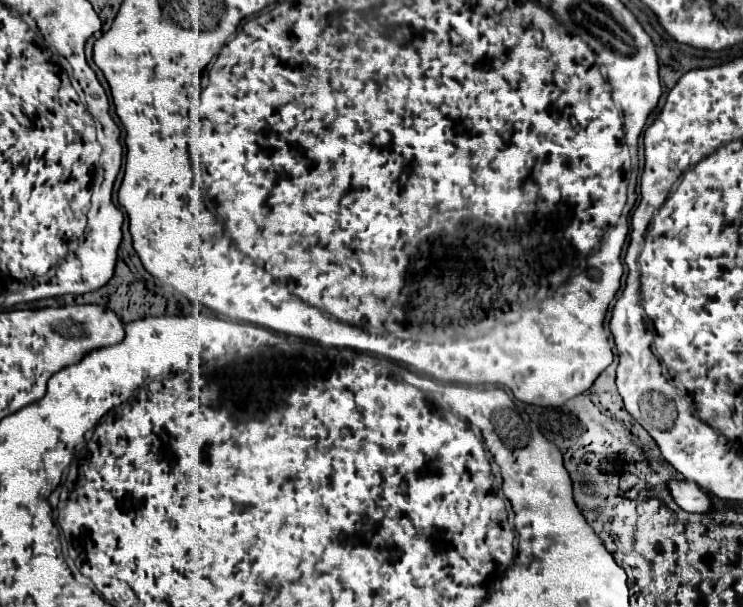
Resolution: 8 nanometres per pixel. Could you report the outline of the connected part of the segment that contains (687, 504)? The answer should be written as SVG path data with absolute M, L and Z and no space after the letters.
M672 480L668 486L670 486L670 494L672 494L674 502L682 510L694 512L694 514L710 514L710 512L714 512L714 504L712 504L710 496L702 488L698 488L694 482Z

